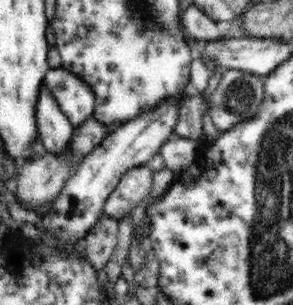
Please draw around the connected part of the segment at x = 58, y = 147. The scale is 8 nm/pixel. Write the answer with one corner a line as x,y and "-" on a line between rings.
45,81
39,88
39,100
35,104
38,139
43,143
46,152
65,154
69,152
74,126
59,108
55,97
46,87

